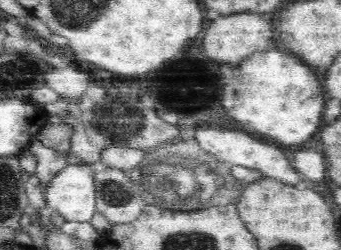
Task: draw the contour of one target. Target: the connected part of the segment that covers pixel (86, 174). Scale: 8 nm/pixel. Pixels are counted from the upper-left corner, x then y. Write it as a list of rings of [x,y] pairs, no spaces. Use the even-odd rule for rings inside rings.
[[[82,162],[61,169],[47,187],[45,193],[47,209],[59,212],[66,221],[90,222],[93,214],[96,213],[96,192],[94,188],[96,185],[94,180],[96,169],[96,166],[89,166]]]

